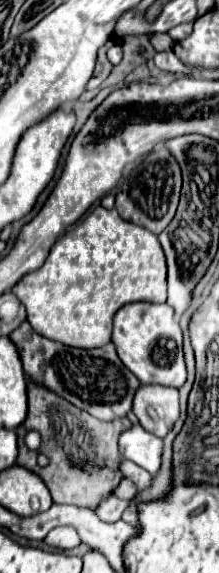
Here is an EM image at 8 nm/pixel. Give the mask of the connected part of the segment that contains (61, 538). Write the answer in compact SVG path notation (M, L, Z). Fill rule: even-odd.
M73 526L53 528L53 530L49 532L49 536L45 538L45 542L51 544L51 546L57 546L57 548L63 548L63 550L67 550L67 548L75 548L75 546L81 544L79 534L77 534L77 530L75 530Z

